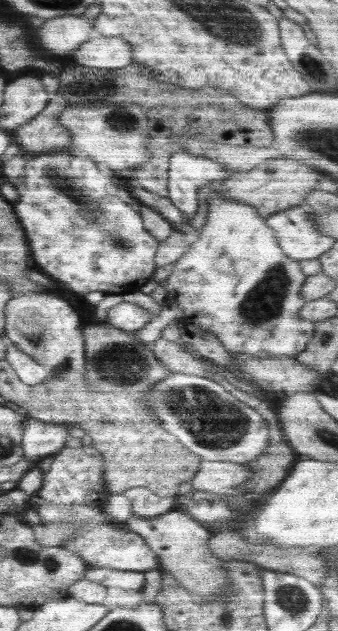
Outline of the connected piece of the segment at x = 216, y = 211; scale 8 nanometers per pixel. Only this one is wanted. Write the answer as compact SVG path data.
M216 190L206 200L208 213L206 223L201 227L200 239L176 260L172 273L165 279L168 304L178 305L182 309L184 318L180 323L196 325L202 335L212 333L229 353L254 357L298 355L304 351L316 328L315 322L304 321L298 315L306 303L300 293L306 280L300 263L282 254L274 238L274 231L266 225L266 219L262 219L252 205L226 199Z

